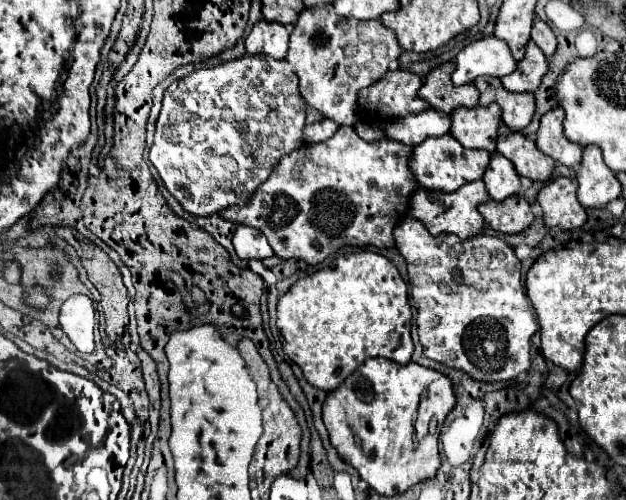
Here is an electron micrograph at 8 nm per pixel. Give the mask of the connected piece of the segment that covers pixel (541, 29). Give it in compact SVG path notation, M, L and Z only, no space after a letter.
M536 19L536 21L534 21L532 41L544 51L546 57L552 57L552 55L554 55L554 51L556 51L556 37L554 37L550 25L544 23L542 19Z

